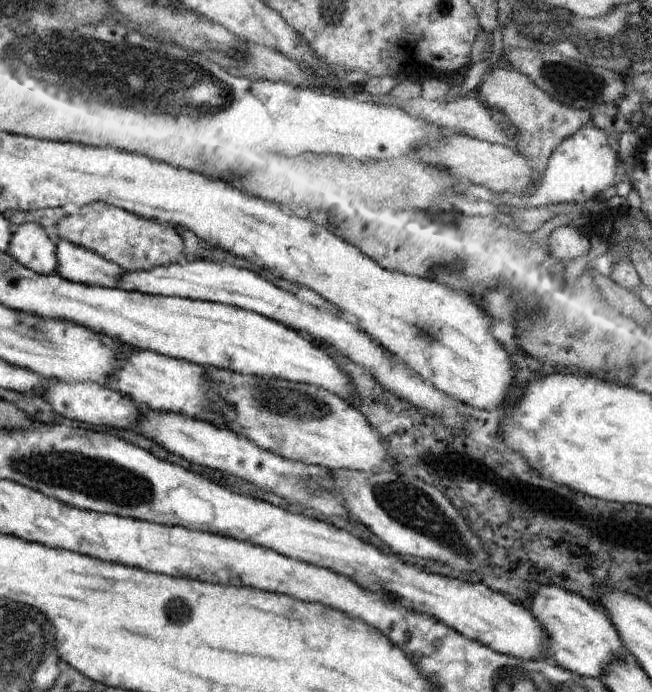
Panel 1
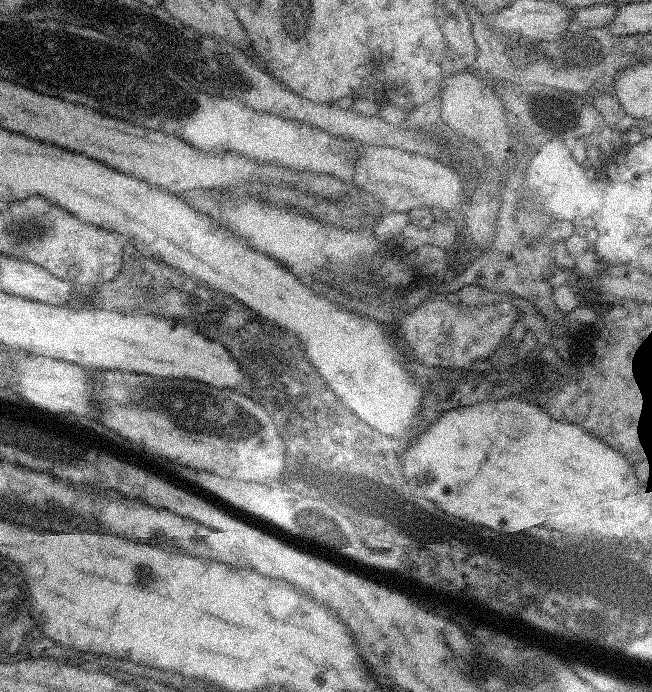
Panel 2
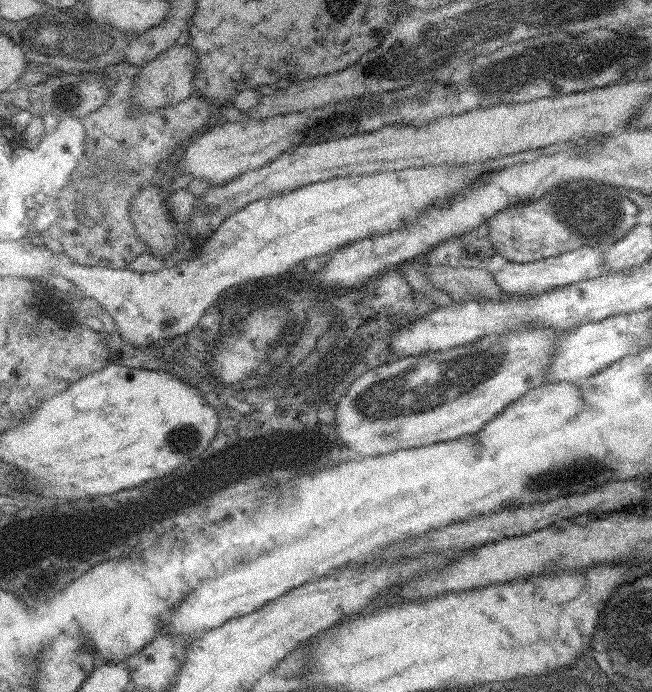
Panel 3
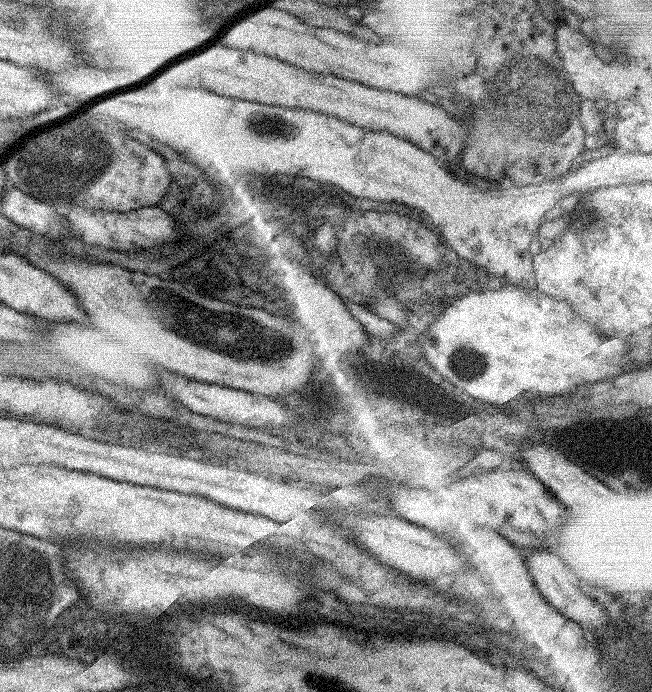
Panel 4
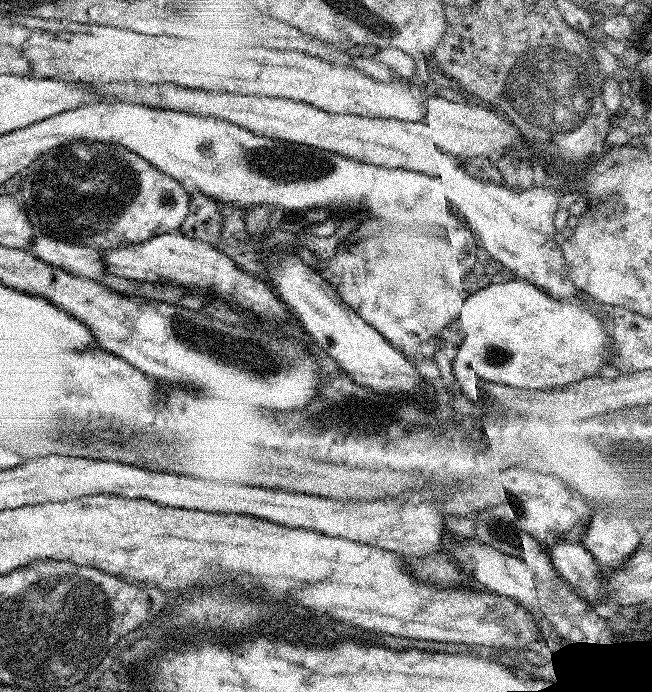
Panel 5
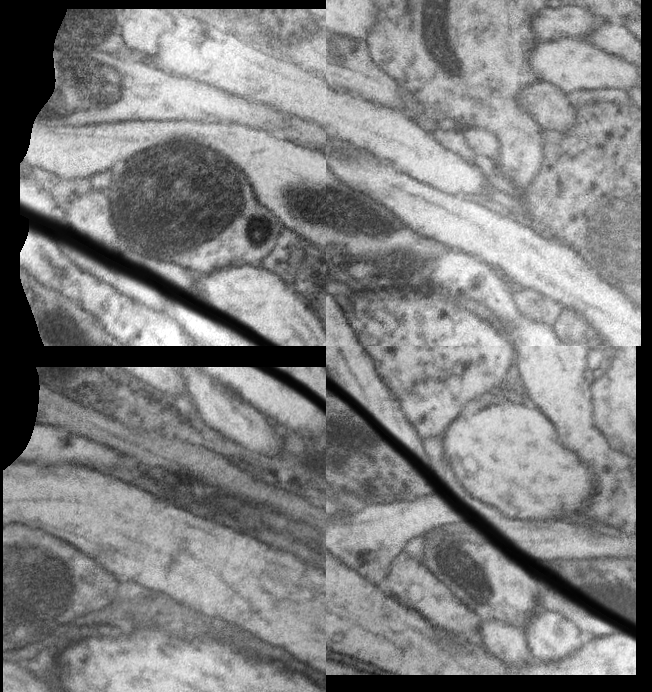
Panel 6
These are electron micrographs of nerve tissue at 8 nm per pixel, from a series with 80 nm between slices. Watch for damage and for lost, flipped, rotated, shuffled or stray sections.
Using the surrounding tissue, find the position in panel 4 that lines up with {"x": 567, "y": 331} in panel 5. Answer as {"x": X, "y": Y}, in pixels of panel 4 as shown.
{"x": 540, "y": 344}

